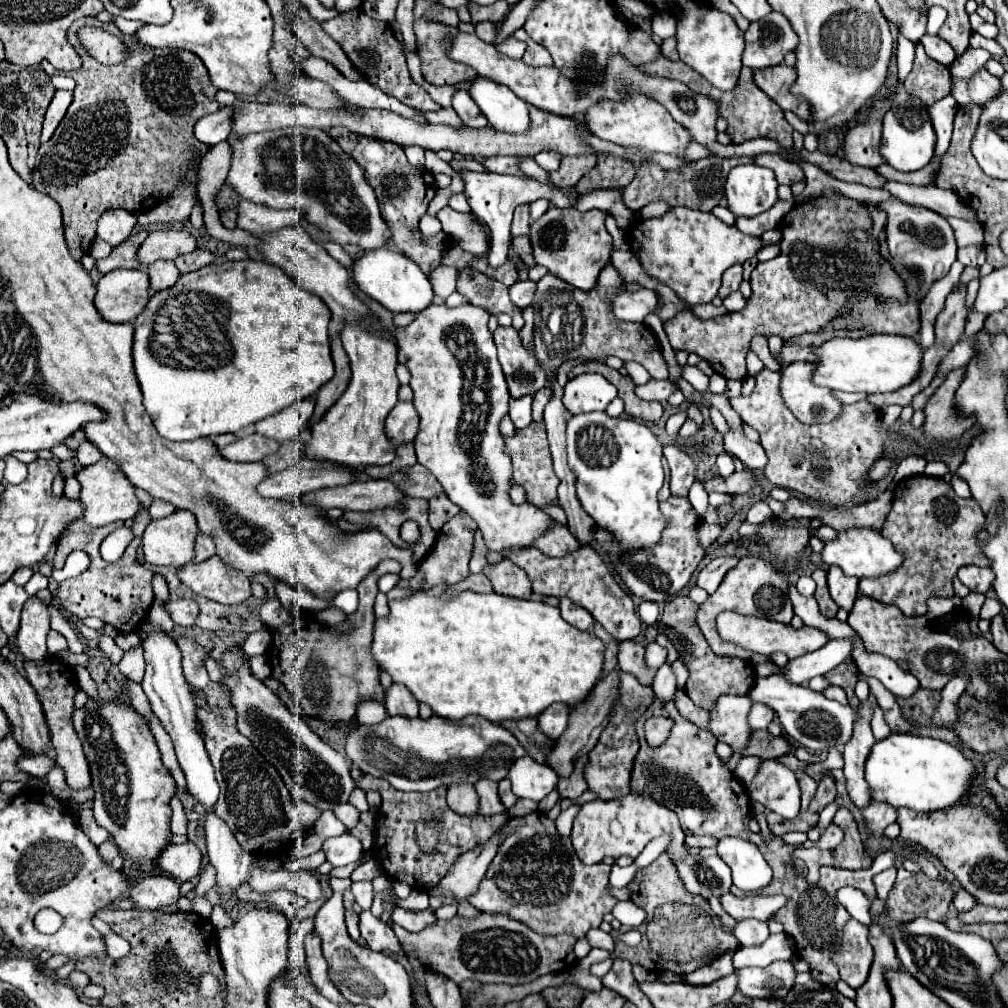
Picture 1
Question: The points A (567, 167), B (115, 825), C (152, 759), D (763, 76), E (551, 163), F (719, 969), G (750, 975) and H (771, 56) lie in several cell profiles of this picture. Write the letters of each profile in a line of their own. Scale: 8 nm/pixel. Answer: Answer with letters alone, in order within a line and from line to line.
A
B C
D
E
F
G
H

